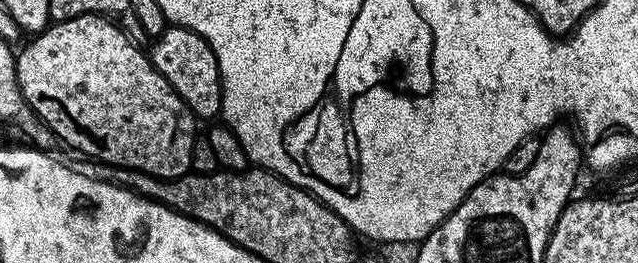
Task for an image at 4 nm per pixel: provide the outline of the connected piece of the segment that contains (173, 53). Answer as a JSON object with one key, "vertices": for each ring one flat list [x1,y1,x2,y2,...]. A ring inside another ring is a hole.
{"vertices":[[167,27,163,32,156,34,154,41,157,42,154,43,153,50,150,48,147,53,149,60,159,71,159,75,163,75,167,83,171,83,179,99,187,103,193,116,205,123,220,118,223,103,221,72,215,59,215,51,211,51,207,39,190,29]]}

